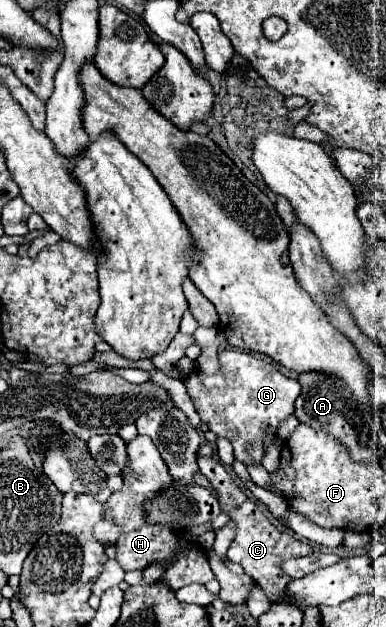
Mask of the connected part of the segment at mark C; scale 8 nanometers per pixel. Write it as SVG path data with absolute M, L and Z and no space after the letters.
M198 457L198 465L202 475L212 483L212 487L216 489L218 497L220 497L220 507L224 513L230 515L230 519L234 519L238 523L238 531L236 537L228 549L228 559L234 563L240 563L244 567L244 571L264 589L264 593L268 595L270 601L278 601L284 595L286 585L292 581L288 575L284 575L282 571L282 563L284 559L292 559L292 557L304 557L308 553L312 553L312 547L298 541L296 537L282 533L280 529L276 529L268 517L256 507L254 501L250 501L246 497L244 491L238 489L238 485L232 481L230 473L226 471L226 467L212 459L212 457Z

